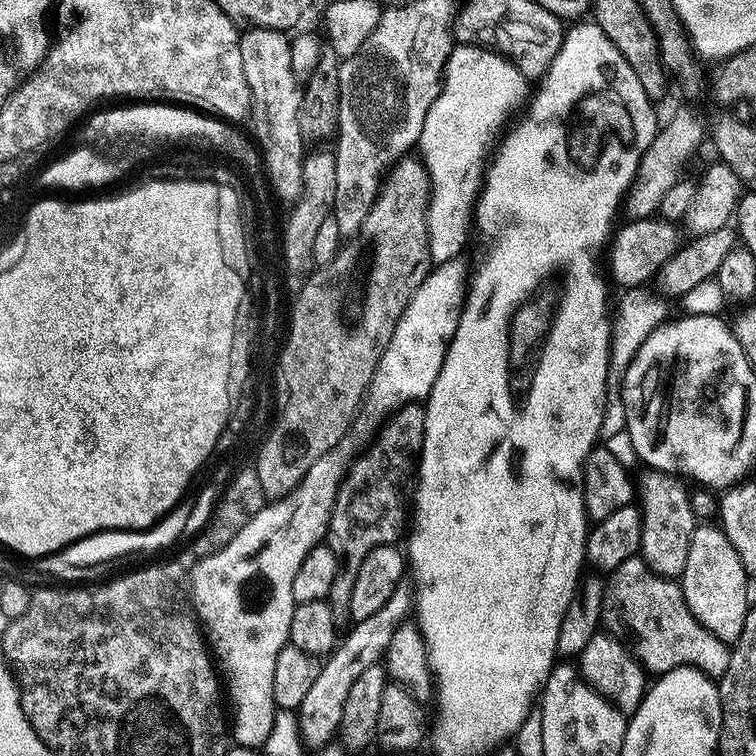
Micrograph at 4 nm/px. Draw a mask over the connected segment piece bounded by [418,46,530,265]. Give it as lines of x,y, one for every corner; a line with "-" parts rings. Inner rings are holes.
472,46
453,47
448,55
448,65
444,67
440,93
438,98
434,98
426,114
426,122
422,122
422,134
418,145
419,159
425,171
428,172
430,189
428,194
428,249
432,255
433,265
445,264
448,260
455,259
460,254
459,251
464,243
467,242
468,223
471,225
474,220
476,201
486,175
486,161
498,137
505,131
504,123
511,118
515,108
525,107
529,96
529,81
525,80
523,74
507,56
502,56
495,50
477,50

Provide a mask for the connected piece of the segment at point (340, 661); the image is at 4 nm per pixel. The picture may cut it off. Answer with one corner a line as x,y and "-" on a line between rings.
397,590
380,610
370,615
370,618
355,621
347,629
349,630
348,637
345,640
343,637
332,649
327,659
321,663
321,674
310,686
306,698
302,698
298,709
300,738
308,748
324,750
337,739
342,722
342,709
350,694
350,689
354,686
354,681
365,670
370,670
370,666
383,661
386,646
390,646
390,634
398,630
403,620
409,619
413,608
413,593

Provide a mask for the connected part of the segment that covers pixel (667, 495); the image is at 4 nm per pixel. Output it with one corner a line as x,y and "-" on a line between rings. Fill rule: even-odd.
644,470
640,480
638,476
639,555
659,576
669,578
678,578
684,572
692,531
698,527
698,519
692,513
692,504
688,501
688,492
679,482
671,472

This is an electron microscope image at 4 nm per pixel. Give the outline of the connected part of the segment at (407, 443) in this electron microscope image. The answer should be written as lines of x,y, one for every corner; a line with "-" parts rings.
416,402
405,404
392,413
367,451
348,469
340,484
326,537
326,546
340,564
340,573
334,578
334,586
330,586
327,599
338,626
349,623
351,591
354,590
355,575
366,554
376,546
395,545
399,536
401,539
405,535
406,517
410,512
410,485
423,447
424,408

